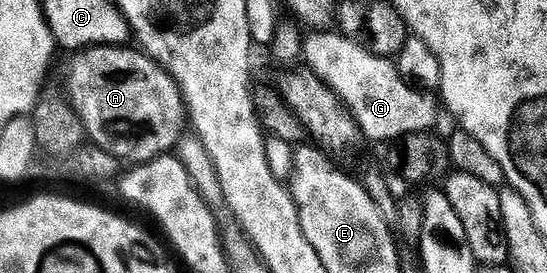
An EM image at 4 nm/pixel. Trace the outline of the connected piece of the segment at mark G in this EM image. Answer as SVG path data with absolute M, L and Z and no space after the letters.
M315 32L302 46L302 57L309 70L338 96L355 118L364 139L390 143L395 136L434 131L441 114L436 95L416 88L399 74L396 63L369 52L343 33Z

